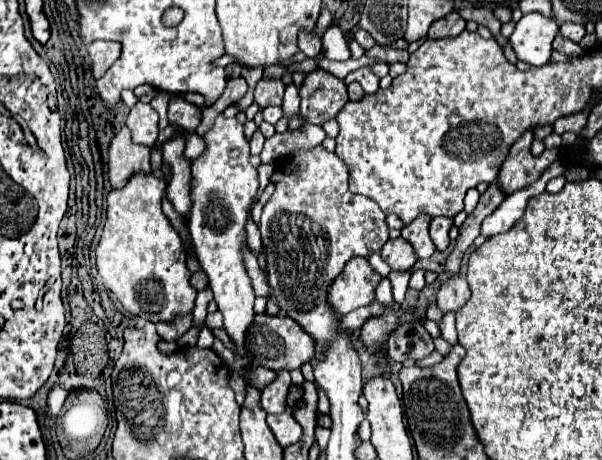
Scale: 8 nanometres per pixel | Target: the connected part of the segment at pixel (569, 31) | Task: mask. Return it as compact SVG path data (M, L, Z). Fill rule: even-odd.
M565 23L565 25L561 25L561 35L575 41L575 43L579 43L585 35L585 27L579 25L579 23Z

